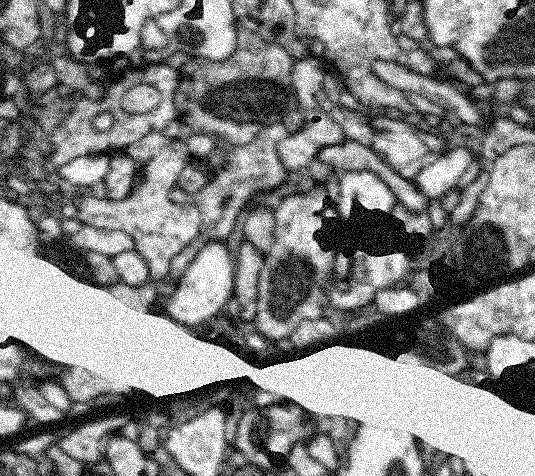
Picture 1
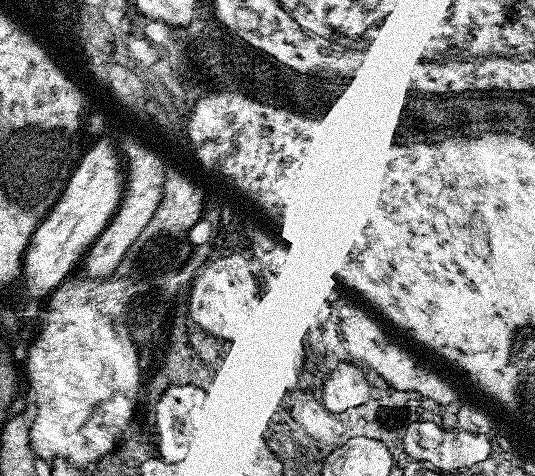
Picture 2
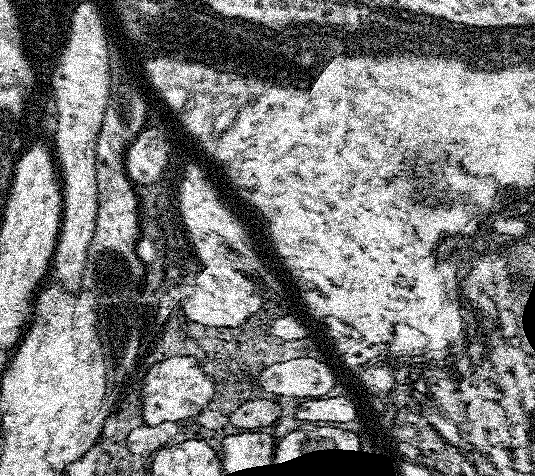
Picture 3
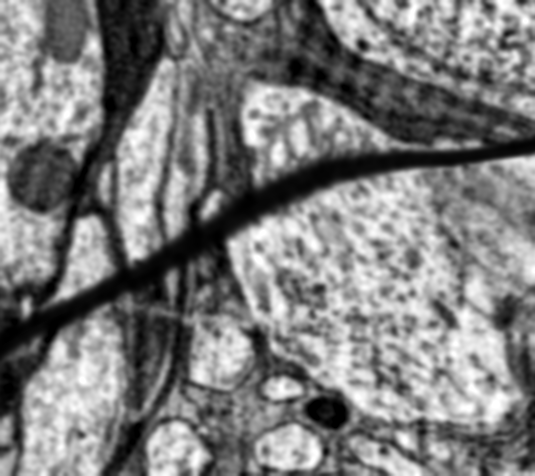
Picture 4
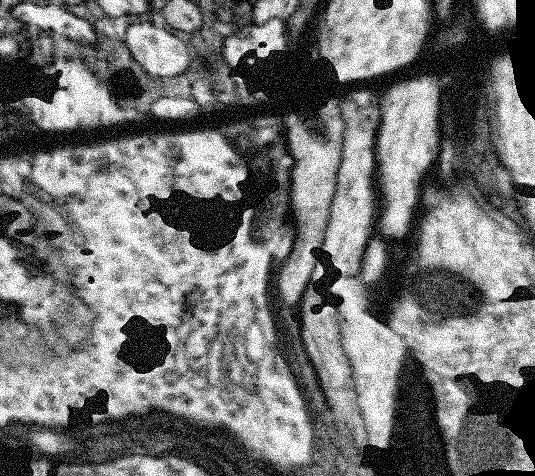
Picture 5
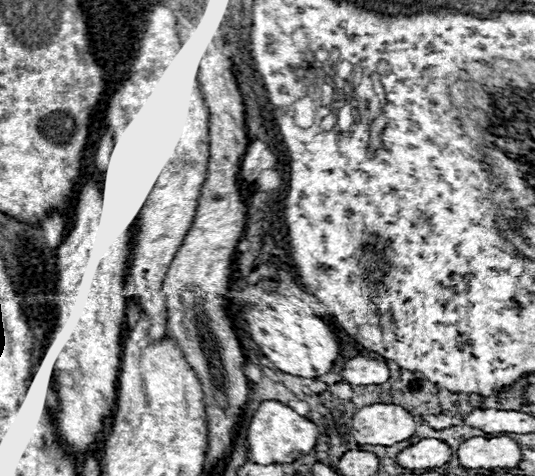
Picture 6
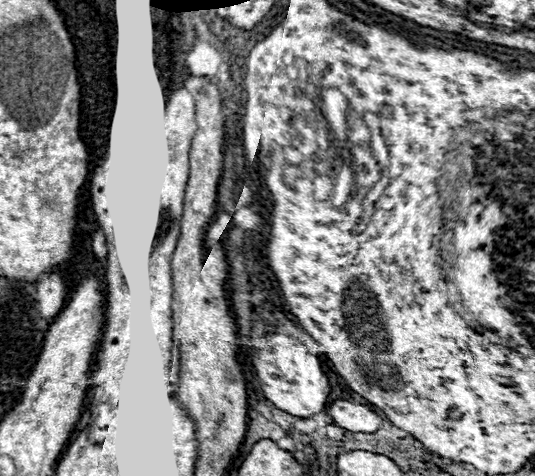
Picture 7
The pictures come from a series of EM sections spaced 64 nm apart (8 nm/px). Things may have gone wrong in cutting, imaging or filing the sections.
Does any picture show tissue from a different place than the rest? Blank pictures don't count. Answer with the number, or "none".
1

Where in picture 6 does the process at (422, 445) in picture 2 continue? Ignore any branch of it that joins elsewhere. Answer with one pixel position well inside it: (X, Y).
(494, 423)

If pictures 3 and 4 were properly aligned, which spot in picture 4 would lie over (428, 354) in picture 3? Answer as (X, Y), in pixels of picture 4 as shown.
(474, 425)

